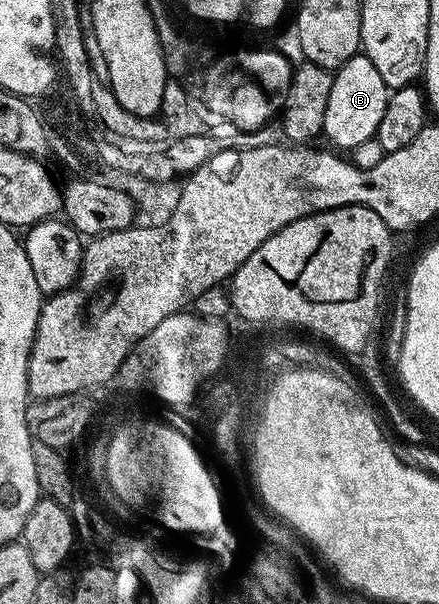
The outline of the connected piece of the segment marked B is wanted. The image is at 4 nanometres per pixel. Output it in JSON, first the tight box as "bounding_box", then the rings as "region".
{"bounding_box":[323,54,391,150],"region":[[[364,54],[352,56],[346,64],[333,72],[333,85],[331,86],[331,98],[327,98],[327,114],[323,118],[325,127],[324,139],[329,139],[334,149],[346,150],[355,149],[360,143],[367,142],[368,139],[376,137],[379,130],[379,122],[383,122],[383,110],[387,110],[391,89],[383,82],[383,74],[375,70],[375,62]]]}

